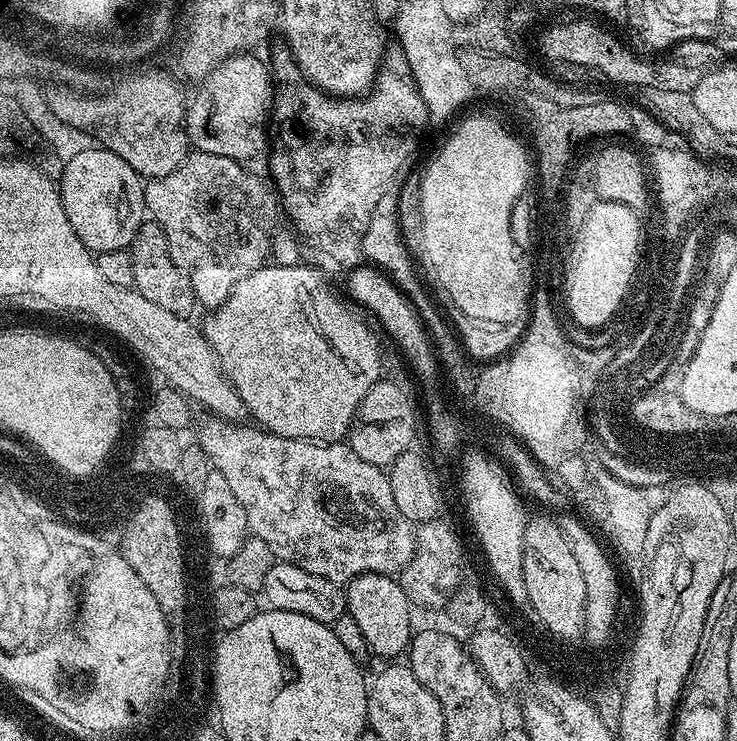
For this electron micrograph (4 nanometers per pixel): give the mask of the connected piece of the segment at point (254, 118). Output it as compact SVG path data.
M229 54L206 79L199 81L196 97L186 108L188 143L197 152L222 154L252 162L270 144L270 117L274 99L274 76L256 54Z

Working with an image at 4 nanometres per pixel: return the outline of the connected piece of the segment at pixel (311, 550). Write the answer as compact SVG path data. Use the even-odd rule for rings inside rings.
M208 418L200 428L198 446L207 454L209 465L226 478L242 510L246 510L251 535L266 542L277 561L310 570L310 574L341 586L362 574L396 576L403 572L416 549L416 533L413 521L407 520L394 503L394 490L390 490L385 469L362 462L344 442L282 438L259 426L244 426Z

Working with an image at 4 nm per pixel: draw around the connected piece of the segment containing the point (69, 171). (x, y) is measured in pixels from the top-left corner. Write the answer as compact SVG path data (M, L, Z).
M91 147L64 160L64 173L58 181L62 204L70 218L70 226L74 226L74 234L78 234L89 252L122 250L131 245L134 234L138 234L146 219L145 181L109 148Z

